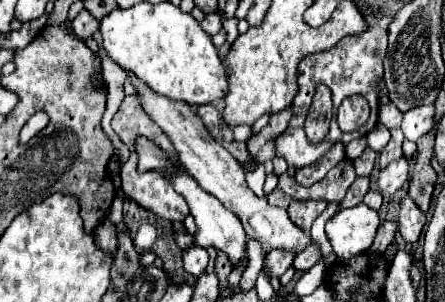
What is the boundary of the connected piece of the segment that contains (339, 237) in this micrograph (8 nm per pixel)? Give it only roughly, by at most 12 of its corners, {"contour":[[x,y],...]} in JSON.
{"contour":[[337,211],[325,233],[339,263],[371,247],[377,211]]}

